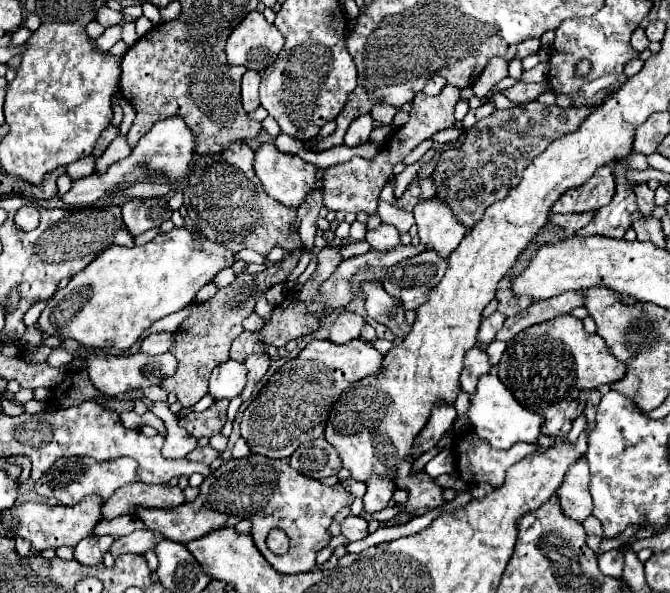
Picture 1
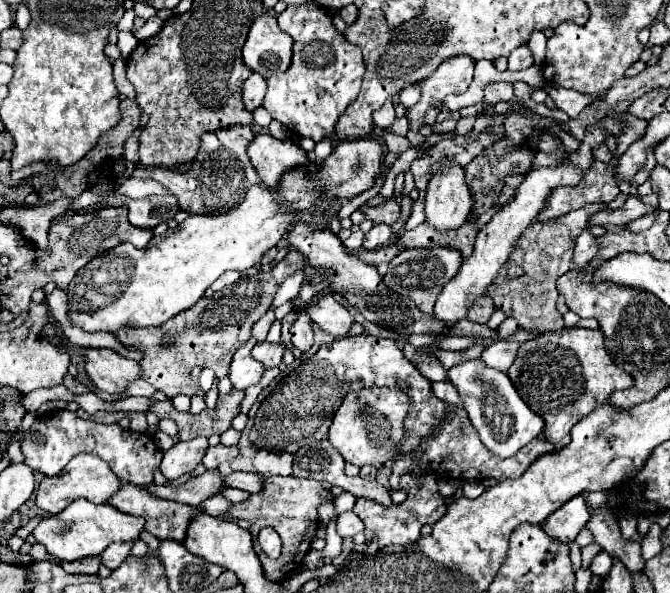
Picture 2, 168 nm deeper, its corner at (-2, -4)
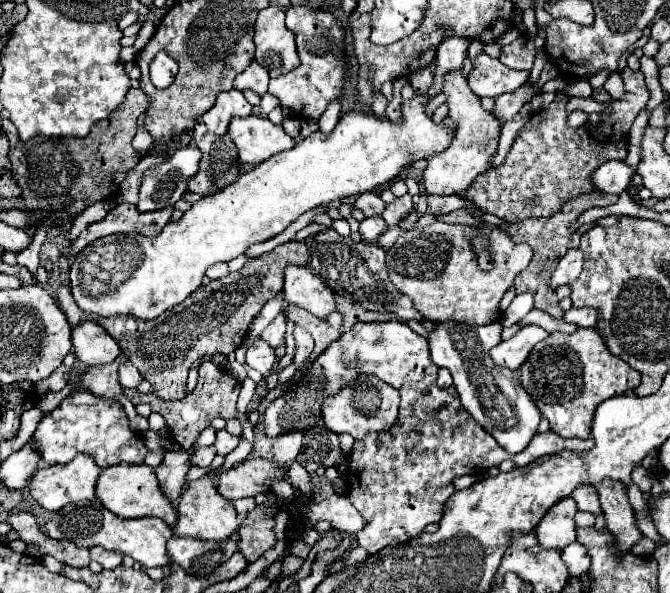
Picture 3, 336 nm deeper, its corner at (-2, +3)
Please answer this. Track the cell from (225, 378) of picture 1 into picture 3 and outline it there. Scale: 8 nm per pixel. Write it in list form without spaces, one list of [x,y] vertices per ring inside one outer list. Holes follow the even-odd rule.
[[[256,339],[246,351],[246,363],[262,375],[268,375],[276,363],[276,353],[270,345],[266,345],[266,341]]]

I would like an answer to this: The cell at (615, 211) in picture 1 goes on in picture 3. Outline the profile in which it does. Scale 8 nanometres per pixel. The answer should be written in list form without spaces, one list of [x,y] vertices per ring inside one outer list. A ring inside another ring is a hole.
[[[580,249],[568,251],[568,253],[560,259],[554,275],[550,277],[550,289],[556,289],[556,287],[560,287],[560,285],[568,285],[568,283],[572,283],[574,279],[578,279],[578,275],[580,275],[580,271],[582,271],[582,263],[584,263],[584,257],[582,257],[582,251],[580,251]]]

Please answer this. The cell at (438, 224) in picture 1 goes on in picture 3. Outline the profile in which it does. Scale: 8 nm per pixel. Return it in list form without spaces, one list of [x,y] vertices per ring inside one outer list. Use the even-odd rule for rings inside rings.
[[[448,71],[444,75],[442,93],[446,95],[446,103],[450,107],[448,119],[450,121],[454,119],[456,135],[454,135],[452,145],[446,151],[432,155],[428,159],[428,167],[422,175],[422,181],[424,181],[428,195],[458,195],[460,191],[466,191],[470,187],[476,175],[490,169],[492,159],[498,149],[498,137],[500,137],[502,125],[492,113],[488,113],[482,107],[480,97],[476,97],[470,91],[466,75],[462,71]]]

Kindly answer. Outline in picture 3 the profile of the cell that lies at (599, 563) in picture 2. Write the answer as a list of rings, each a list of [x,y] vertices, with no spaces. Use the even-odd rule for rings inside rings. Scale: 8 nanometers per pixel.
[[[572,543],[562,551],[562,561],[568,565],[572,577],[582,577],[590,569],[590,557],[580,543]]]

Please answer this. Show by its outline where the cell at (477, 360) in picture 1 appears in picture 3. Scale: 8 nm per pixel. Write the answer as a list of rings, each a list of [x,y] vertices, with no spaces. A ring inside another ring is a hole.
[[[526,325],[512,339],[502,341],[500,345],[496,345],[490,351],[490,355],[492,355],[496,365],[506,367],[510,371],[518,371],[520,365],[526,361],[526,355],[530,355],[534,345],[540,343],[542,339],[546,339],[546,335],[550,335],[550,333],[544,331],[542,327]]]

